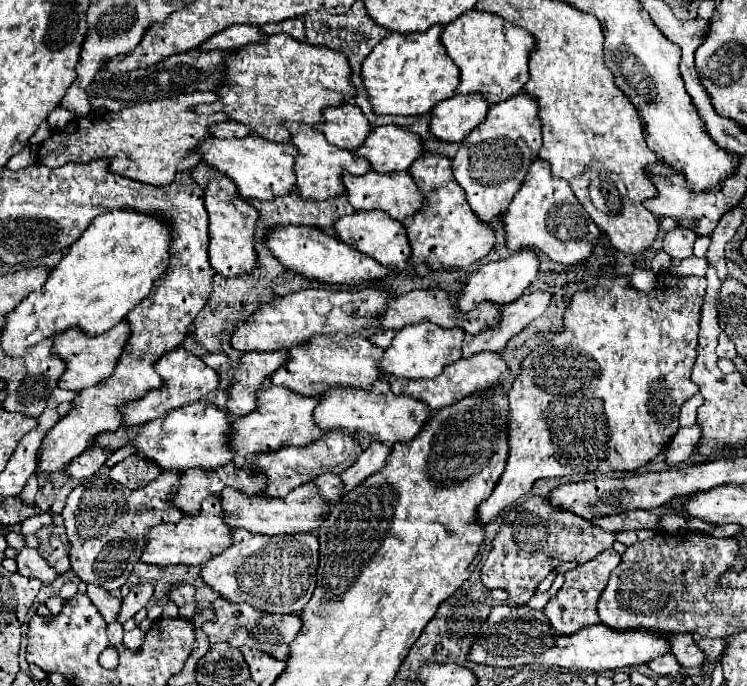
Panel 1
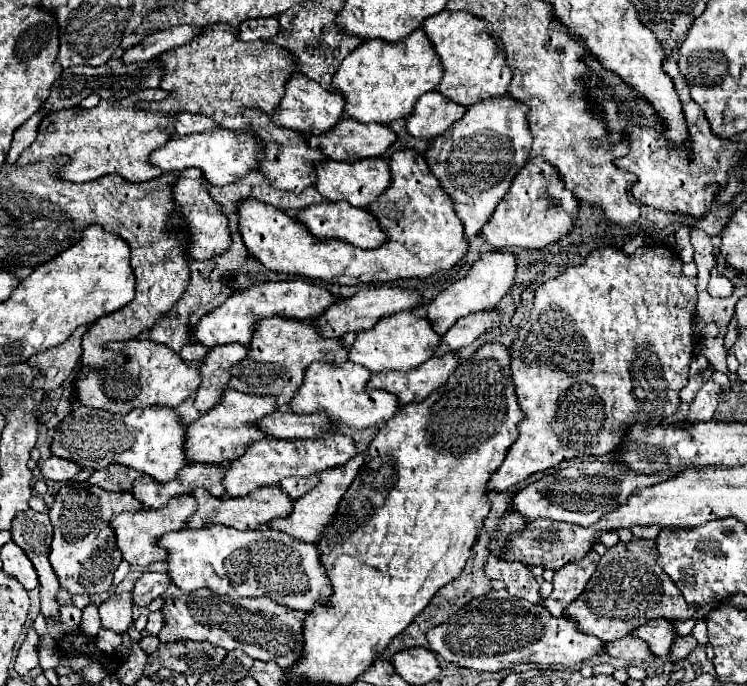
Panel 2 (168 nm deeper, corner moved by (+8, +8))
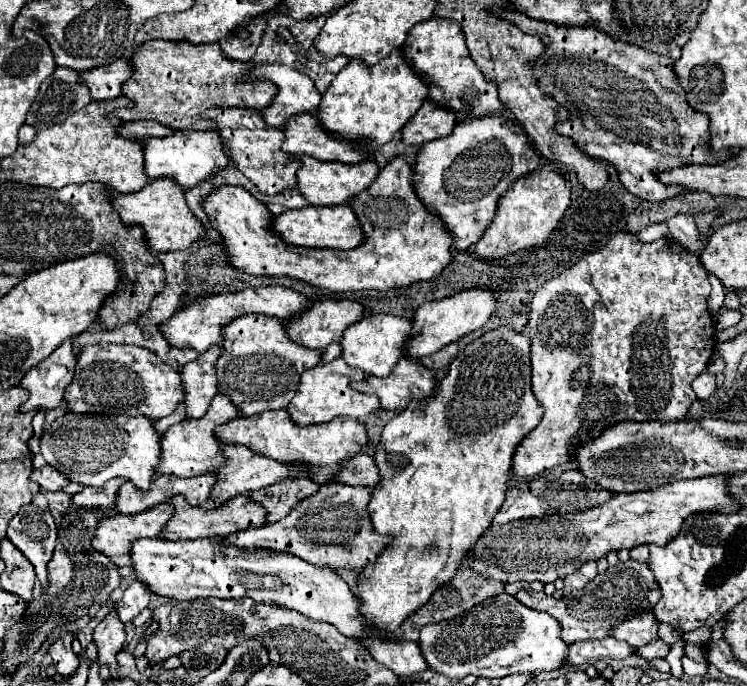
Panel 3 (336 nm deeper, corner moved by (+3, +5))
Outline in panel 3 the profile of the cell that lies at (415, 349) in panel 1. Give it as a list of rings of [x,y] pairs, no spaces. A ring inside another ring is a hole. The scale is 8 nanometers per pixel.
[[[369,315],[363,321],[357,321],[343,333],[341,347],[343,347],[343,359],[347,365],[357,367],[365,371],[367,375],[389,375],[391,369],[397,365],[397,361],[407,353],[407,341],[411,337],[411,321],[405,317],[395,315]]]

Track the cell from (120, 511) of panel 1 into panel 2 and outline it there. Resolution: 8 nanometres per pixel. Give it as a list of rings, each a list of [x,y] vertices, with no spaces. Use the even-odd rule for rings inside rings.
[[[68,482],[58,490],[54,502],[48,510],[54,540],[50,546],[50,566],[58,576],[64,590],[74,594],[102,594],[112,586],[112,576],[122,562],[120,550],[116,546],[114,532],[110,530],[110,520],[120,512],[142,510],[142,504],[130,492],[106,492],[92,488],[88,482]]]

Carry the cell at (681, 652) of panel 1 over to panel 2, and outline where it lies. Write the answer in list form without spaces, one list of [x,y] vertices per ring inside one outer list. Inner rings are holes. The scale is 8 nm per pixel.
[[[658,618],[658,620],[650,620],[642,626],[638,626],[634,632],[630,632],[632,636],[636,638],[642,638],[650,650],[660,656],[660,658],[668,658],[670,654],[670,646],[676,638],[676,634],[672,632],[672,624],[664,618]]]

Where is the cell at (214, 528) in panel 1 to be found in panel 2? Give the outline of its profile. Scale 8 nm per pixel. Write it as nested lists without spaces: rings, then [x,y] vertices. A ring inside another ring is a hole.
[[[184,494],[184,496],[170,498],[170,502],[166,502],[166,506],[162,506],[160,510],[136,510],[136,512],[122,512],[114,516],[114,522],[110,524],[116,536],[116,544],[122,552],[122,560],[126,560],[128,564],[140,564],[140,566],[164,560],[166,552],[156,546],[156,540],[166,532],[186,528],[186,522],[194,514],[194,510],[196,510],[194,498]]]

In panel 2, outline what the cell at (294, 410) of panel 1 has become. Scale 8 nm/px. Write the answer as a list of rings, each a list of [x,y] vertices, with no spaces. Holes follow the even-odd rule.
[[[230,388],[222,390],[222,398],[218,406],[202,414],[198,420],[190,422],[186,426],[186,442],[184,442],[184,454],[188,462],[196,464],[222,464],[222,462],[232,462],[244,454],[244,450],[256,442],[266,438],[254,422],[260,420],[262,416],[270,414],[276,410],[276,398],[256,398],[250,394],[234,392]]]

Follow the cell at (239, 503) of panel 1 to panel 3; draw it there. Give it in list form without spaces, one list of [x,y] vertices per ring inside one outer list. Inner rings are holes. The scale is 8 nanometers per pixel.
[[[175,495],[171,499],[171,503],[175,505],[175,513],[163,529],[163,537],[171,539],[171,541],[203,539],[203,537],[227,537],[231,533],[237,533],[239,529],[265,525],[265,517],[267,517],[267,509],[263,505],[259,505],[257,501],[253,501],[251,497],[247,497],[247,495],[233,497],[231,501],[227,501],[227,505],[221,505],[221,507],[215,507],[215,509],[193,507],[193,505],[187,503],[187,499],[183,495]]]

